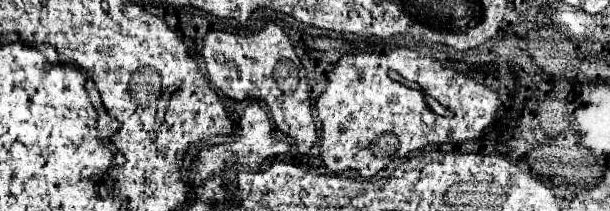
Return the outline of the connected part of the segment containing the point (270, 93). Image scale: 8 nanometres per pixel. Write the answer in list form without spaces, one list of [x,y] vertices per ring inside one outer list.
[[[267,23],[261,31],[241,37],[223,31],[209,31],[203,39],[203,61],[209,71],[209,81],[231,99],[255,97],[265,101],[273,113],[275,125],[295,141],[301,141],[301,153],[307,153],[315,135],[315,123],[311,117],[309,89],[305,81],[305,69],[291,45],[287,33],[275,25]]]

